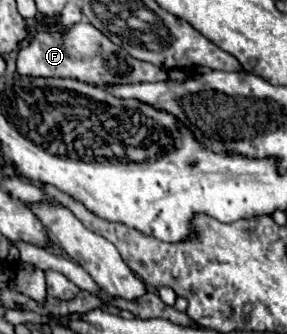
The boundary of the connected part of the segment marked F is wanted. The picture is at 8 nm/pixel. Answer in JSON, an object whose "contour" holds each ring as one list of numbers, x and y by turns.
{"contour":[[76,23,64,35,50,35,38,31,18,53,18,73,28,77,72,77,90,85,120,85,120,83,146,83,166,81,164,69,134,59,122,47,116,47,104,33,90,23]]}

